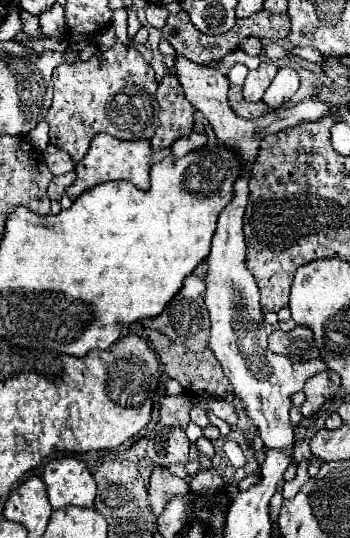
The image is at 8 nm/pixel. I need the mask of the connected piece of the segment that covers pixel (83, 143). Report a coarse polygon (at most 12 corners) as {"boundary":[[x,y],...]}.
{"boundary":[[117,44],[53,70],[49,140],[151,138],[157,80]]}

